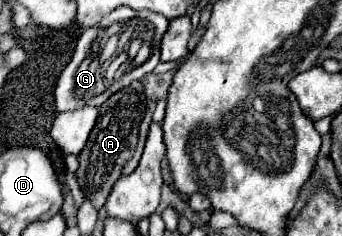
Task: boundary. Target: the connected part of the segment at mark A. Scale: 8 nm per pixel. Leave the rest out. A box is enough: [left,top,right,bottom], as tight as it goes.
[76,82,146,208]

